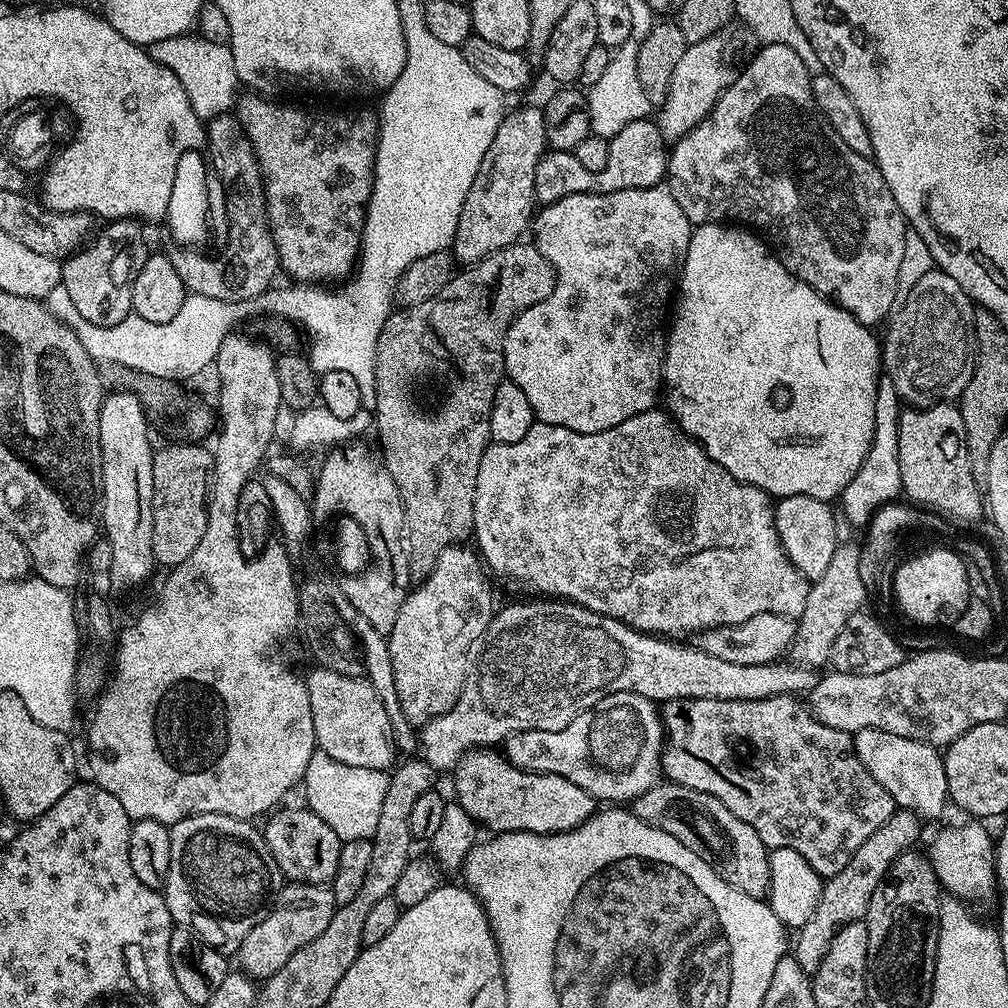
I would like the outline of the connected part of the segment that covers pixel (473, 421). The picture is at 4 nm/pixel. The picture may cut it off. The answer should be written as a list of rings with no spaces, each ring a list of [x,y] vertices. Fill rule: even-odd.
[[[517,242],[482,258],[477,264],[467,265],[464,272],[457,271],[452,280],[434,298],[430,298],[421,304],[415,304],[409,308],[400,308],[393,311],[388,320],[382,326],[382,332],[378,337],[377,346],[377,406],[374,411],[376,417],[376,432],[380,435],[380,448],[383,463],[388,473],[394,478],[394,482],[400,491],[400,497],[404,503],[404,527],[406,529],[406,547],[408,549],[408,574],[413,581],[424,580],[432,573],[436,565],[438,554],[442,550],[452,547],[454,544],[464,544],[475,533],[474,526],[474,498],[478,486],[478,466],[482,462],[482,454],[488,449],[492,440],[490,434],[490,410],[494,406],[494,390],[498,390],[501,380],[505,379],[504,371],[504,339],[510,330],[510,326],[518,316],[521,316],[530,306],[542,302],[554,290],[556,285],[556,272],[552,264],[536,248],[535,243]]]

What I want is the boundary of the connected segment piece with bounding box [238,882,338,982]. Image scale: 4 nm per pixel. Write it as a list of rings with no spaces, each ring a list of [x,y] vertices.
[[[285,883],[278,892],[278,902],[273,903],[272,909],[242,938],[240,951],[238,953],[239,971],[245,972],[257,982],[269,980],[306,942],[314,942],[322,930],[326,930],[326,925],[330,923],[330,918],[337,910],[336,899],[331,887],[327,884],[293,884]]]

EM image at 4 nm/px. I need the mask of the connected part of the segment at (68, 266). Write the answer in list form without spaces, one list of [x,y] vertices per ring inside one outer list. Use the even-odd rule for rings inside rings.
[[[135,218],[114,220],[103,226],[105,228],[100,233],[97,231],[79,252],[72,253],[63,261],[62,283],[82,318],[94,326],[110,327],[122,322],[132,312],[130,274],[144,265],[144,259],[150,255],[150,248],[144,241],[145,225]]]

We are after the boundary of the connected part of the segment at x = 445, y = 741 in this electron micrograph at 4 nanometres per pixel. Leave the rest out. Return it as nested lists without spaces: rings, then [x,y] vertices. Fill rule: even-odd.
[[[528,598],[525,604],[508,604],[504,609],[497,611],[492,620],[486,625],[484,632],[474,645],[474,651],[470,656],[468,673],[464,679],[464,688],[460,691],[458,702],[446,710],[438,718],[434,718],[422,728],[422,756],[427,760],[432,768],[437,770],[455,769],[459,760],[473,748],[485,746],[496,746],[513,736],[516,732],[526,730],[558,730],[565,728],[578,714],[582,714],[584,709],[593,708],[602,698],[610,694],[619,692],[637,692],[653,702],[667,702],[669,700],[761,700],[771,696],[794,696],[803,697],[814,690],[818,679],[817,669],[807,668],[801,664],[793,664],[783,659],[776,660],[773,664],[759,664],[758,666],[738,666],[738,662],[725,662],[722,658],[714,658],[714,654],[706,654],[700,648],[688,644],[675,644],[675,639],[661,638],[656,634],[639,632],[637,628],[630,624],[623,624],[620,620],[615,620],[609,616],[603,616],[597,612],[589,612],[581,604],[571,602],[557,602],[552,598]]]

